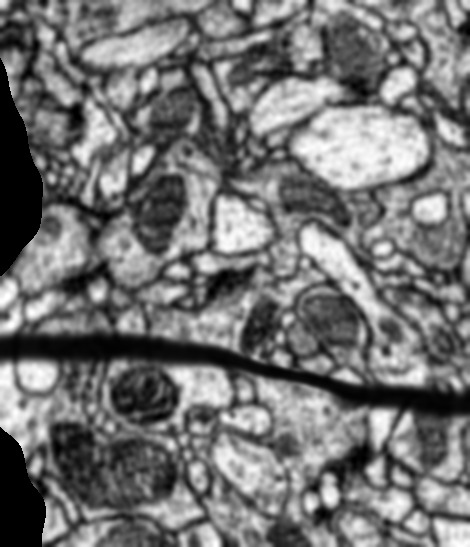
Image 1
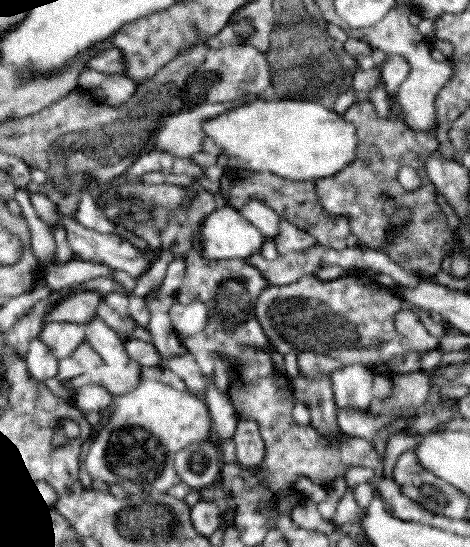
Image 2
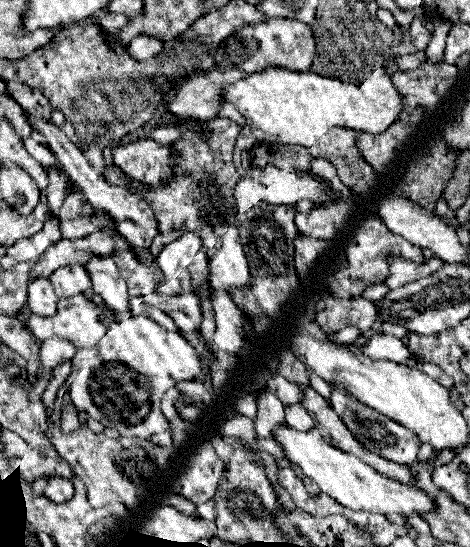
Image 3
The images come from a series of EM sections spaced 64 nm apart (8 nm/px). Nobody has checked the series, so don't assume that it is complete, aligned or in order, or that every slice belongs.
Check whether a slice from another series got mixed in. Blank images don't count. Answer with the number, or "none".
none

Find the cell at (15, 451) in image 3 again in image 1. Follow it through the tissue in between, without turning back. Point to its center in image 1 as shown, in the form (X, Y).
(35, 471)

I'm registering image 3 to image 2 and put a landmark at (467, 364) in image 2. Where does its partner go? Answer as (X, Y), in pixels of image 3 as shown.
(421, 303)

